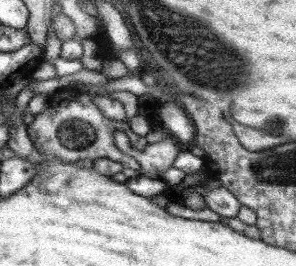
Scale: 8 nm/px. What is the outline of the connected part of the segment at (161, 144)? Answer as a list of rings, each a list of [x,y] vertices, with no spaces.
[[[167,134],[155,144],[147,143],[145,150],[131,150],[129,156],[133,156],[139,163],[137,176],[161,179],[163,172],[172,167],[177,153],[179,153],[179,150],[175,146],[175,142],[169,139]]]

